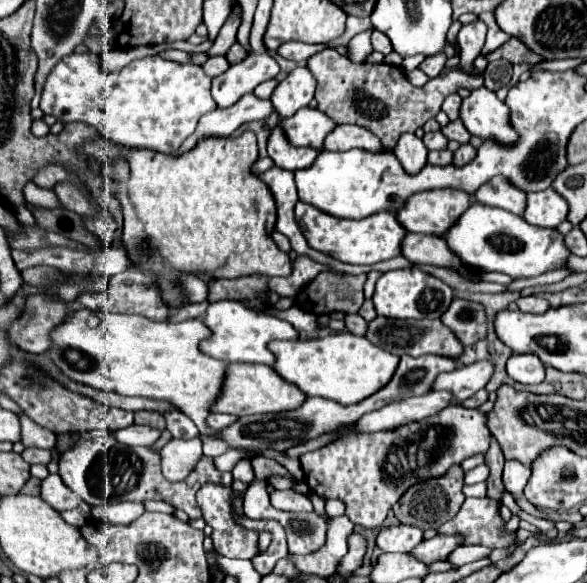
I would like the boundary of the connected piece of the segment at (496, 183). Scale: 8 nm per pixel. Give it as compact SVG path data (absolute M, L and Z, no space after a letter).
M498 176L486 182L482 188L478 188L474 194L474 200L484 206L508 210L516 216L522 216L526 210L526 194Z

